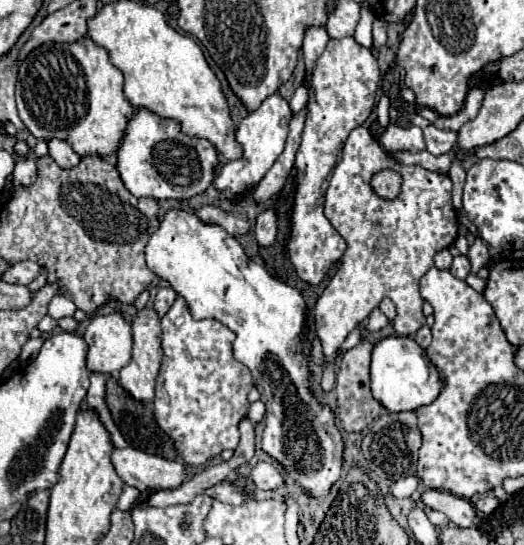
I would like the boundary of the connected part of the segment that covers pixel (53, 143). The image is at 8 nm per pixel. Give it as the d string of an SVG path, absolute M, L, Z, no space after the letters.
M60 139L48 141L48 153L62 169L72 169L80 161L80 155L74 153L74 149L66 141L60 141Z

